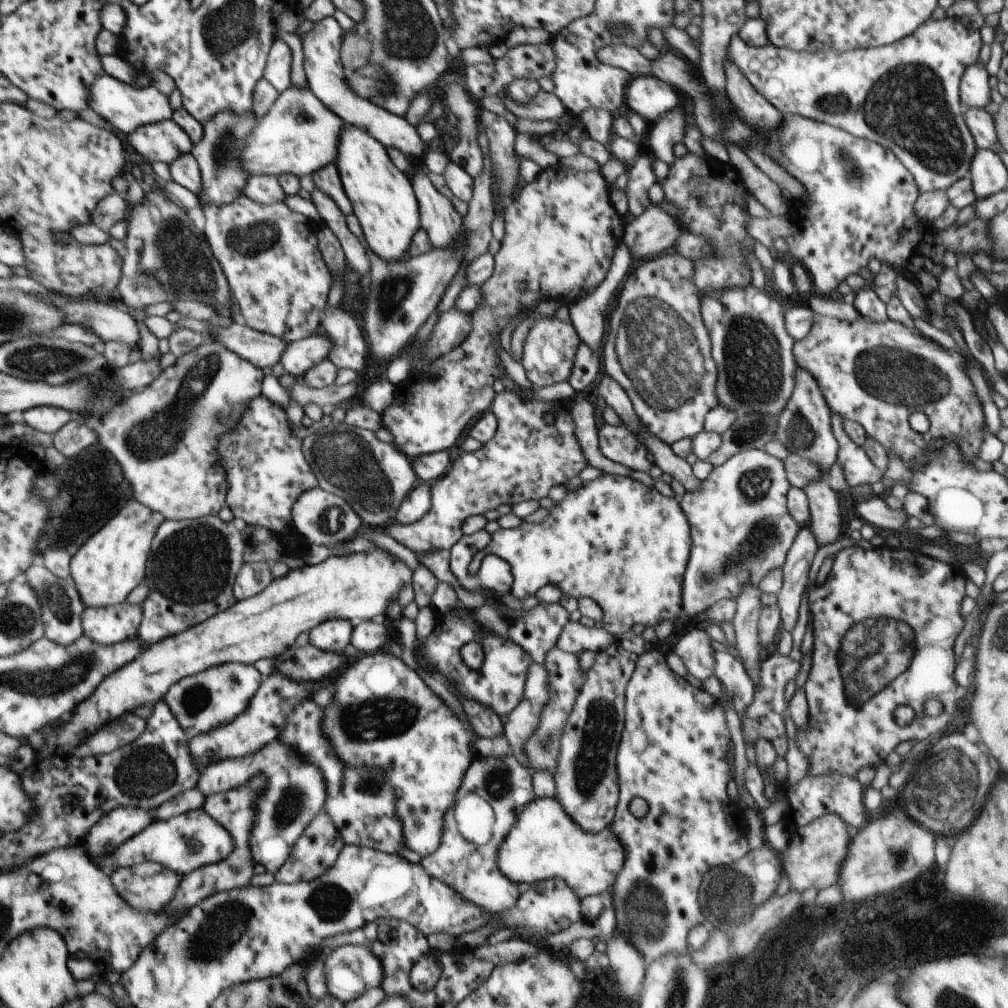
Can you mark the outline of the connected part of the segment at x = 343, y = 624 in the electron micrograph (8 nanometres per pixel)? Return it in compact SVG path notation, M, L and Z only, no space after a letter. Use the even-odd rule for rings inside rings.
M332 619L309 632L309 644L325 651L342 653L350 660L362 655L351 646L353 628L349 620Z

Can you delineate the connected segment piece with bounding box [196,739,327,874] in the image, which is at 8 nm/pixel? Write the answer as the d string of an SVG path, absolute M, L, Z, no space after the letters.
M274 739L266 748L252 754L209 764L201 772L196 787L207 796L241 787L254 775L266 775L268 784L266 796L262 796L257 804L255 825L249 840L251 854L256 863L262 864L268 872L275 874L290 856L291 848L304 829L325 808L326 784L322 772L318 772L318 766L304 762L284 741Z

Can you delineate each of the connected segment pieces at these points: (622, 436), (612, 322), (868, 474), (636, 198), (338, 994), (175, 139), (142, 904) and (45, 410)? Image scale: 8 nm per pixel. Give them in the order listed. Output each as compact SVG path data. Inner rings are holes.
M622 422L602 425L599 428L600 450L614 462L648 473L653 465L646 458L648 447L628 428Z
M672 252L666 254L666 256L660 256L660 258L652 258L652 260L642 262L642 264L638 266L638 272L636 272L636 268L634 268L634 270L628 274L626 284L624 284L622 290L620 290L618 306L616 306L614 314L610 316L608 327L604 331L604 350L600 352L600 361L604 366L604 373L610 375L626 391L626 394L628 394L632 401L634 412L642 423L642 426L648 433L667 445L671 445L677 440L682 440L682 438L694 437L696 434L702 432L706 414L719 404L718 395L715 391L718 369L716 361L711 353L711 338L706 325L703 323L703 316L701 315L699 290L695 287L695 282L692 278L692 275L695 273L694 270L694 262L692 262L690 258L682 258L680 254L672 254Z
M831 416L831 425L835 439L839 442L838 462L843 466L850 489L856 490L862 484L879 488L883 472L866 455L862 447L857 446L844 431L843 416Z
M645 151L629 164L628 176L628 184L624 190L628 197L628 212L637 217L651 203L648 190L657 182L656 173L653 171L653 160L648 154L645 155Z
M342 945L325 960L327 992L346 1004L368 989L381 986L385 975L380 959L362 945Z
M174 119L138 127L134 132L127 133L127 138L129 144L135 148L138 154L144 156L149 164L156 161L170 164L179 156L190 153L193 149L193 142L189 134Z
M155 862L140 863L132 868L120 868L114 872L112 884L118 894L140 912L158 912L170 902L179 888L180 876L168 867Z
M53 406L31 408L24 411L23 416L26 425L51 436L75 417L70 411Z

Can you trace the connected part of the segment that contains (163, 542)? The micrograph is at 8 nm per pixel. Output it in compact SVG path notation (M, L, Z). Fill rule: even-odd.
M218 515L163 522L154 535L143 580L148 585L149 593L142 604L143 617L136 634L143 646L150 646L163 638L181 633L234 606L238 600L233 593L233 584L242 566L242 556L247 546L242 530L236 528L232 521L222 521Z

